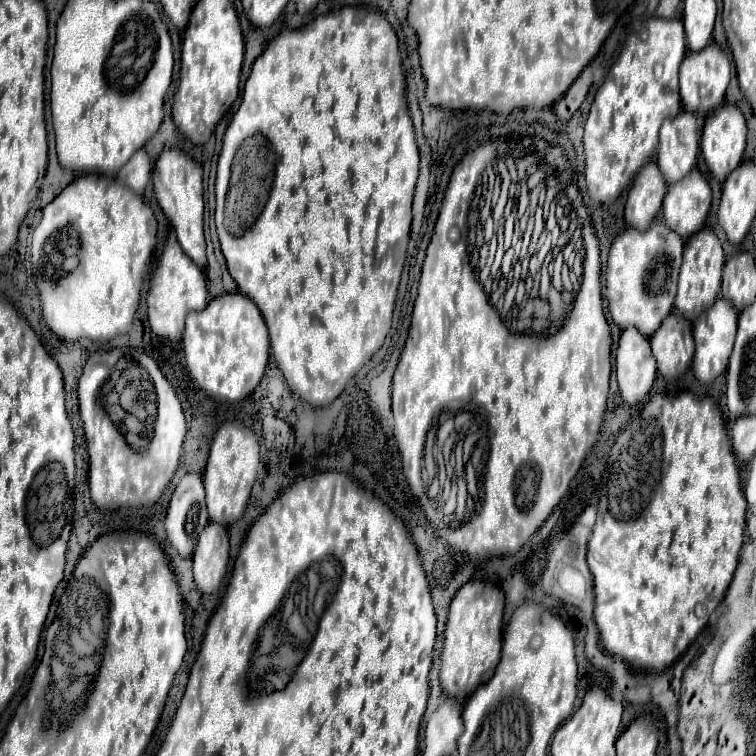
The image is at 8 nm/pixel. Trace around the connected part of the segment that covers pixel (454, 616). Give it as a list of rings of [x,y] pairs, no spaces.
[[[471,579],[449,605],[449,621],[445,627],[445,643],[441,653],[441,687],[449,697],[467,699],[477,683],[487,683],[501,657],[501,621],[503,593],[491,583]]]

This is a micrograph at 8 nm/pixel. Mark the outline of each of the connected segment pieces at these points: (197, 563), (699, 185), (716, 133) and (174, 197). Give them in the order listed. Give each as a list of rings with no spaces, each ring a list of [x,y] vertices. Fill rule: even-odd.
[[[207,523],[199,533],[193,553],[195,585],[201,593],[213,593],[219,589],[229,561],[229,537],[225,525]]]
[[[693,169],[687,177],[677,181],[675,185],[669,185],[667,197],[663,199],[663,217],[665,217],[667,225],[671,225],[671,229],[675,229],[675,233],[679,233],[679,237],[689,239],[693,233],[703,229],[709,207],[711,207],[711,187],[709,187],[707,179],[697,169]]]
[[[723,103],[719,109],[707,115],[703,133],[701,133],[701,155],[717,181],[723,183],[727,179],[727,173],[731,173],[741,163],[743,151],[745,151],[745,135],[747,135],[745,117],[735,105]]]
[[[169,147],[163,149],[157,157],[155,169],[153,169],[153,187],[155,187],[155,197],[167,219],[171,221],[177,241],[183,247],[183,253],[193,259],[199,267],[205,269],[207,259],[205,259],[205,237],[203,237],[203,171],[195,163],[195,159],[177,149]]]

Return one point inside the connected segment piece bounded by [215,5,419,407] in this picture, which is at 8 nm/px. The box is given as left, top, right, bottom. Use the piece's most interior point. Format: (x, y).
(327, 314)

